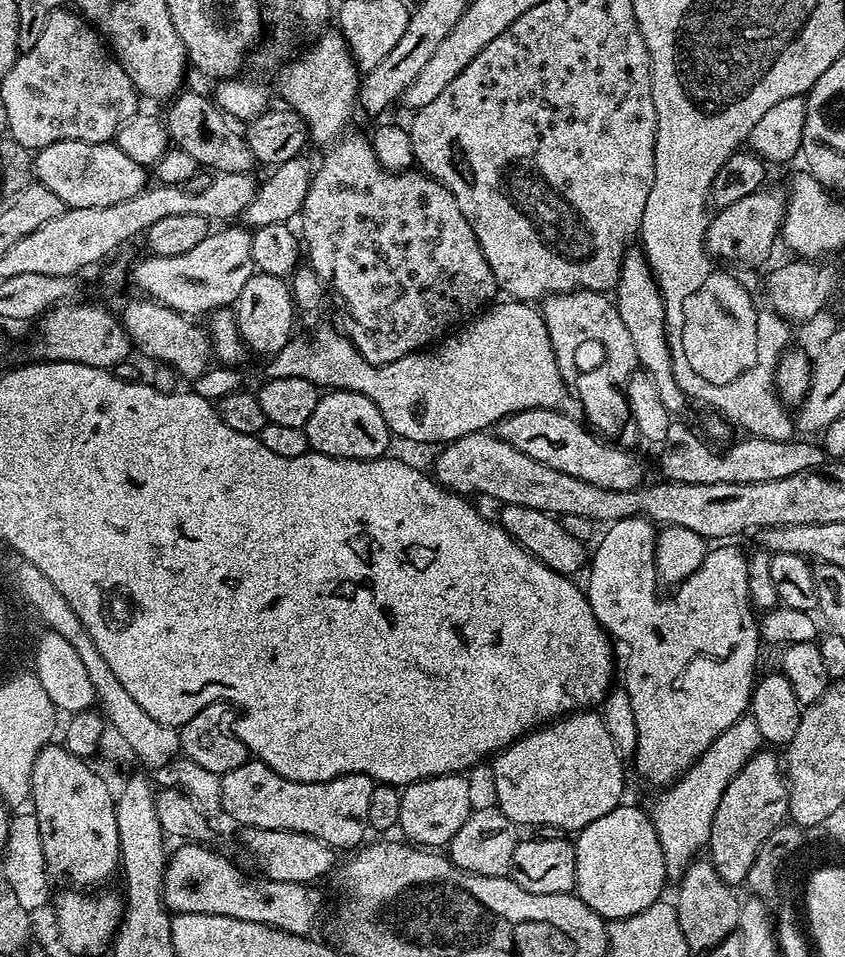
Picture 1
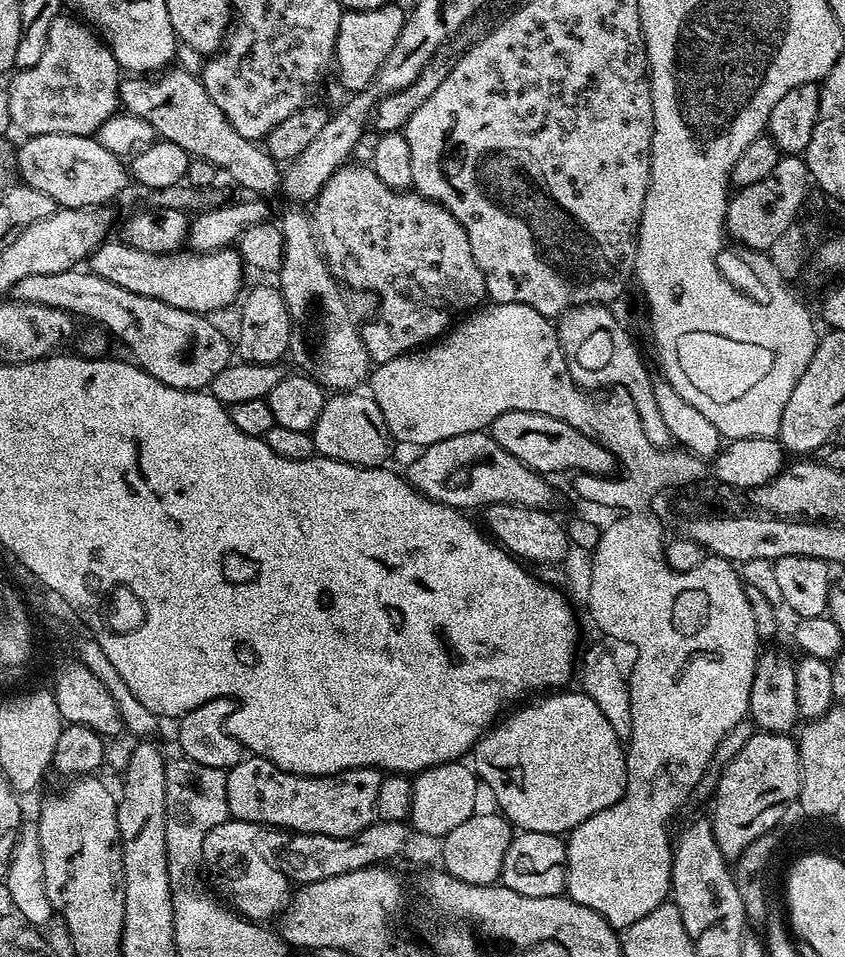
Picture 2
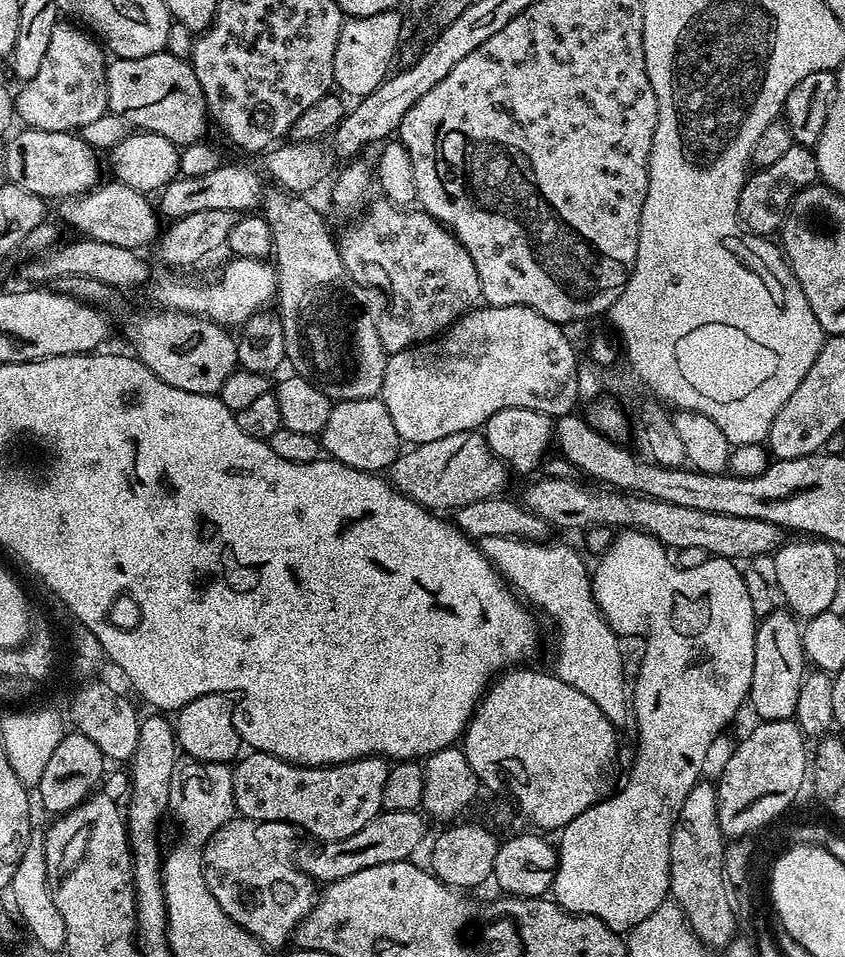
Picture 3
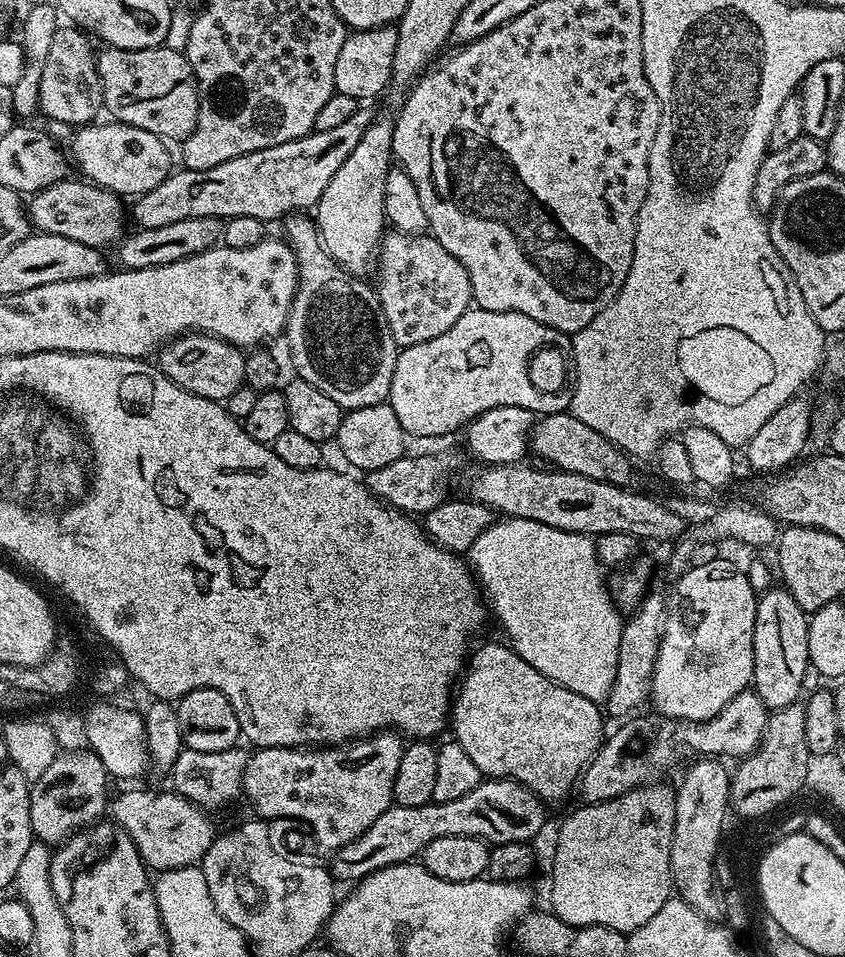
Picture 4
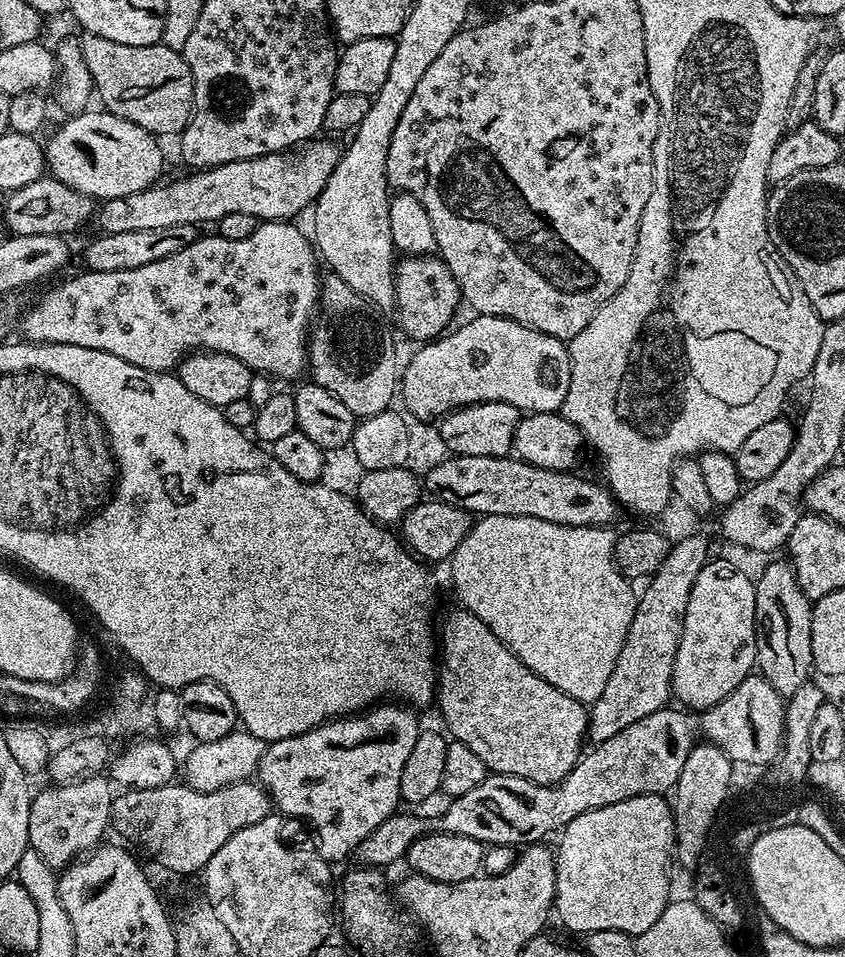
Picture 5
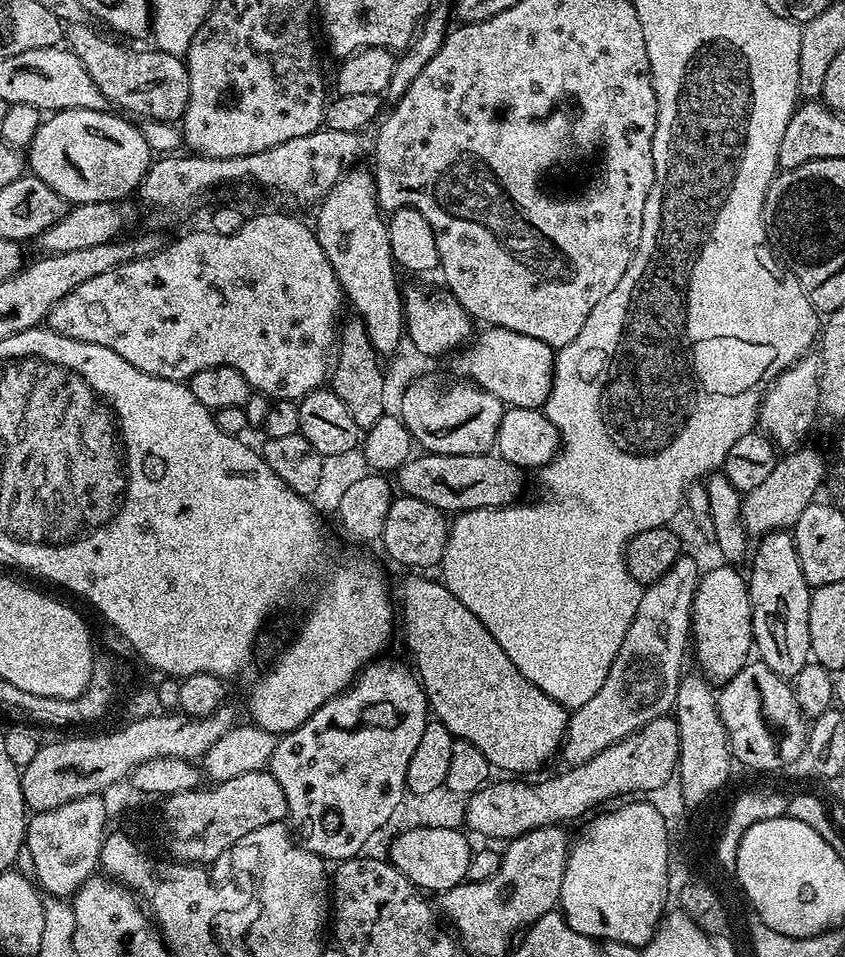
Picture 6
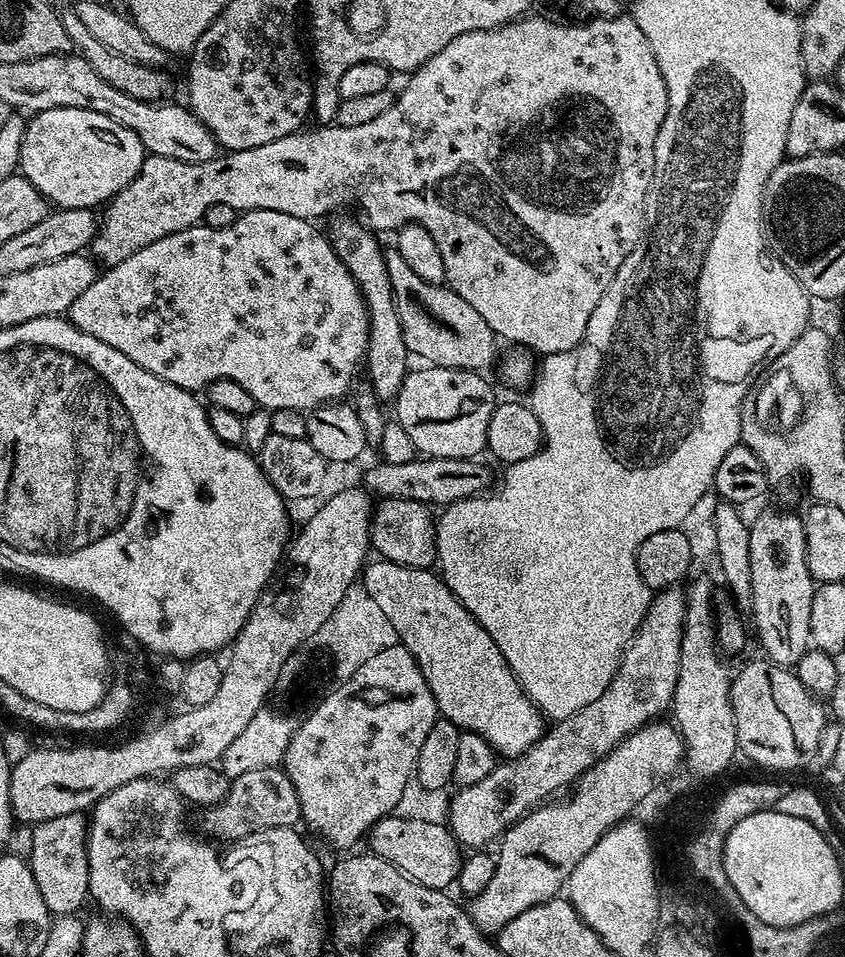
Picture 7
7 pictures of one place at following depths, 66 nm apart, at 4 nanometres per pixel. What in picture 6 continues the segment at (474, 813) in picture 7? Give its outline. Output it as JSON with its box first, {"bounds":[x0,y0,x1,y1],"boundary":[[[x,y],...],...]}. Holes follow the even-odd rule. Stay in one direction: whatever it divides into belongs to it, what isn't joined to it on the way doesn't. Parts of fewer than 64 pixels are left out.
{"bounds":[562,554,702,765],"boundary":[[[682,554],[659,582],[644,588],[642,602],[638,602],[638,614],[634,614],[634,622],[630,622],[630,630],[626,630],[626,638],[622,638],[622,646],[614,658],[614,666],[610,666],[610,674],[606,674],[606,682],[600,684],[600,688],[591,698],[585,700],[581,708],[575,709],[569,715],[562,745],[562,760],[564,756],[565,765],[590,762],[594,754],[602,754],[602,750],[626,738],[631,732],[639,732],[642,726],[646,726],[646,722],[659,716],[667,716],[675,709],[676,695],[685,671],[684,655],[687,652],[689,655],[690,652],[692,603],[701,575],[702,568],[692,564],[688,554]]]}

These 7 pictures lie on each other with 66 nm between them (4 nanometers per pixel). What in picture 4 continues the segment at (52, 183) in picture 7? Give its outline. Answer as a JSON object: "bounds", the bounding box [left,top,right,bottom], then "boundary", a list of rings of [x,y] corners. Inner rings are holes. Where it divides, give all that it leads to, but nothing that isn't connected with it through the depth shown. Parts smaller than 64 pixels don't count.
{"bounds":[70,122,174,198],"boundary":[[[93,122],[75,129],[70,156],[80,167],[83,179],[115,192],[121,198],[135,198],[162,186],[162,182],[173,171],[174,156],[168,153],[169,145],[150,130],[138,130],[138,126],[107,122]],[[76,159],[76,160],[75,160]]]}

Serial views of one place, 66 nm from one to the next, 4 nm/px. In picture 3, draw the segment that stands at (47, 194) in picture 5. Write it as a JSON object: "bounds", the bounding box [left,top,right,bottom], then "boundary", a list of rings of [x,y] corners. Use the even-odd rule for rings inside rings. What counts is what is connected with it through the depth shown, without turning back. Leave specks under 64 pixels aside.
{"bounds":[59,182,162,248],"boundary":[[[101,182],[80,196],[66,196],[59,201],[60,216],[73,228],[73,233],[89,240],[110,242],[110,246],[135,248],[155,245],[157,236],[162,231],[162,220],[145,193],[134,190],[119,182]]]}

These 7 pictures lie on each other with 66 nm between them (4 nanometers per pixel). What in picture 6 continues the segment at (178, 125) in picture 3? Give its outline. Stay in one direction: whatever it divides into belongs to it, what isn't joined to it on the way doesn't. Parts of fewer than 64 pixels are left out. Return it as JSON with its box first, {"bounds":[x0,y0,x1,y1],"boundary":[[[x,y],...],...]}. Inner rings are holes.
{"bounds":[66,23,190,121],"boundary":[[[91,23],[68,24],[66,44],[82,62],[82,66],[86,66],[86,72],[90,78],[94,78],[94,84],[102,90],[109,103],[117,109],[125,108],[120,110],[133,112],[128,114],[144,120],[179,121],[188,109],[190,98],[187,63],[179,56],[159,50],[139,52],[136,48],[115,44],[111,35],[99,36],[92,27]]]}

